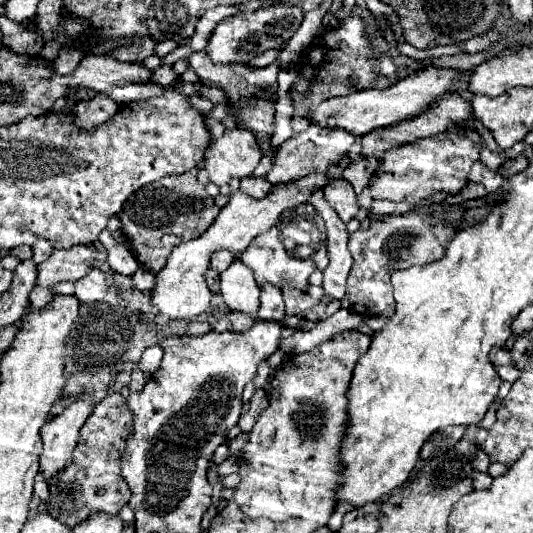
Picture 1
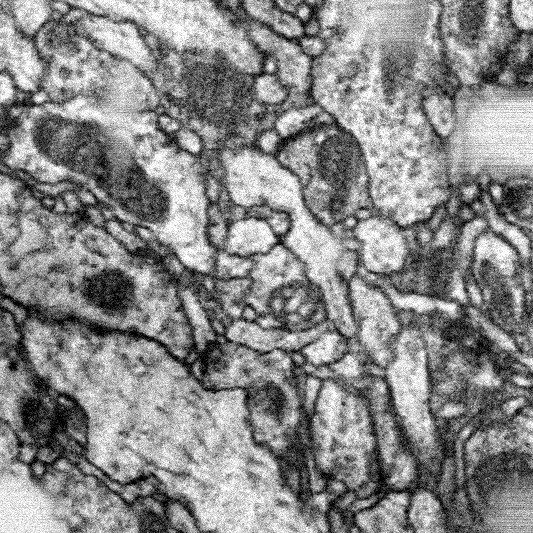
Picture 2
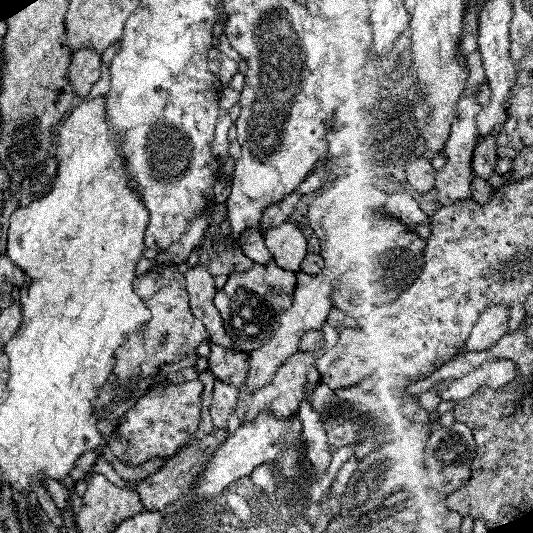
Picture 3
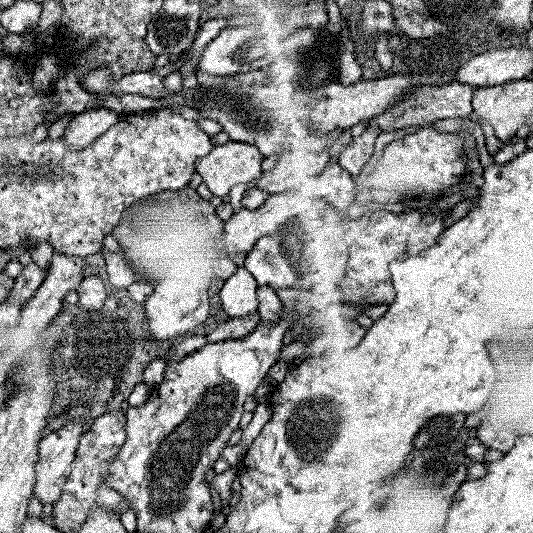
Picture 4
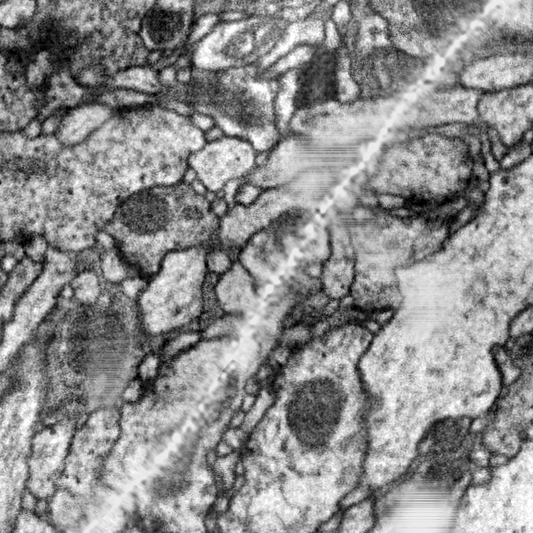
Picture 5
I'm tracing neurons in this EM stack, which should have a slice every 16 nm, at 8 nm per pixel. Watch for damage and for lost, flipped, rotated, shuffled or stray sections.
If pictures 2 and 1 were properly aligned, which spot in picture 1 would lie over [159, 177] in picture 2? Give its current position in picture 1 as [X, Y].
[191, 384]

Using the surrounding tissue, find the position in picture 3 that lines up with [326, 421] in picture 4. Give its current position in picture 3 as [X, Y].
[159, 163]

